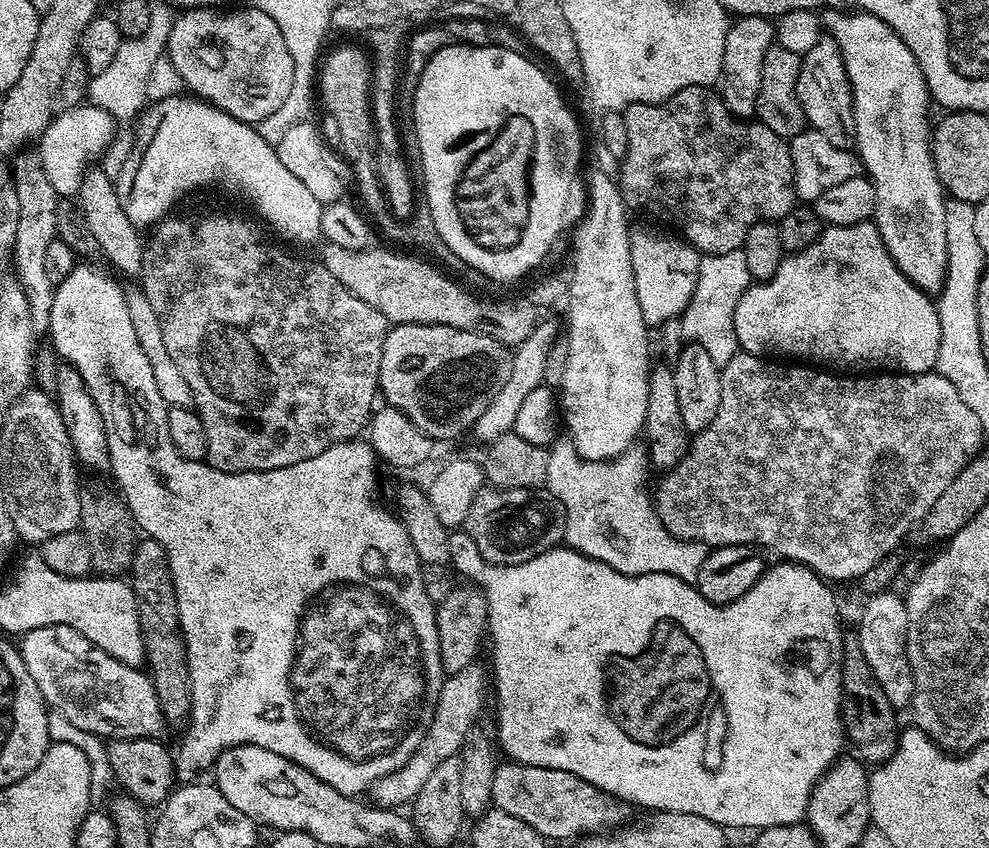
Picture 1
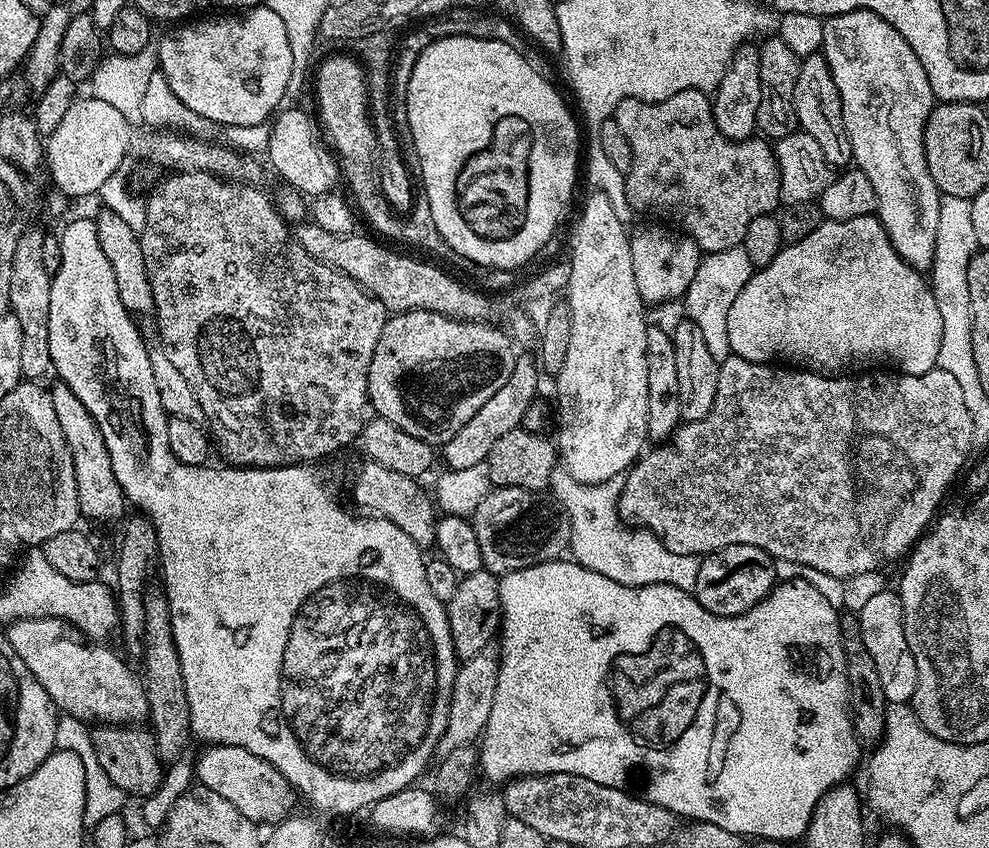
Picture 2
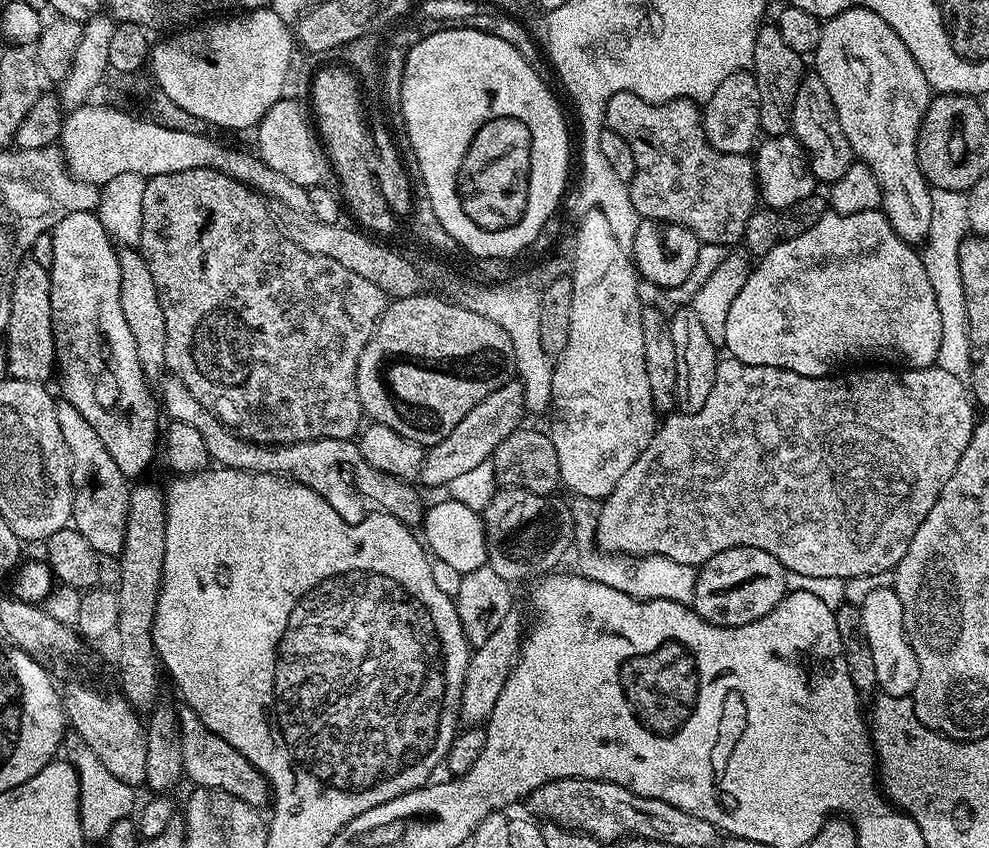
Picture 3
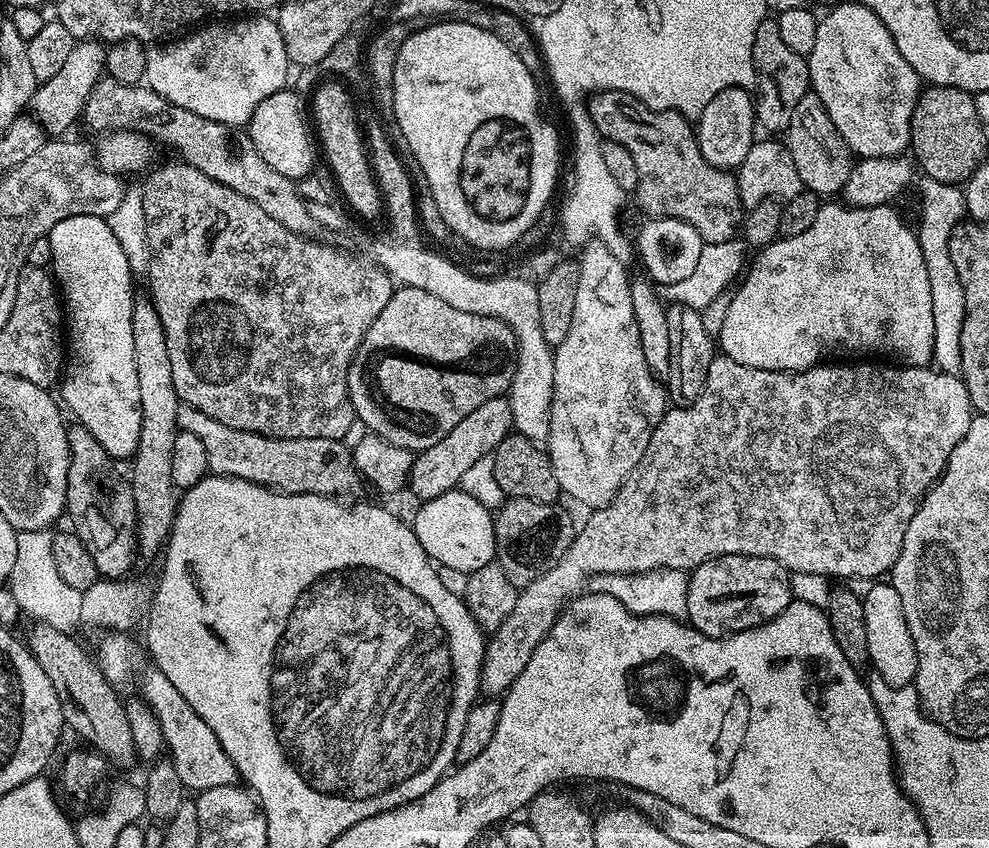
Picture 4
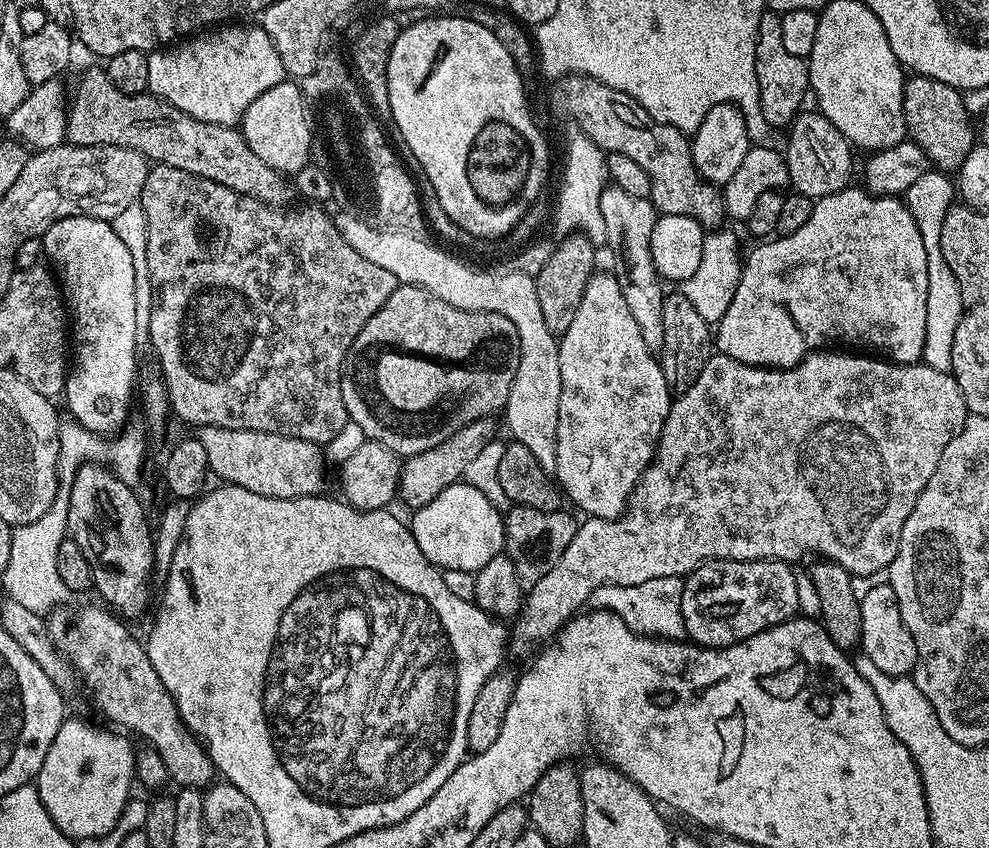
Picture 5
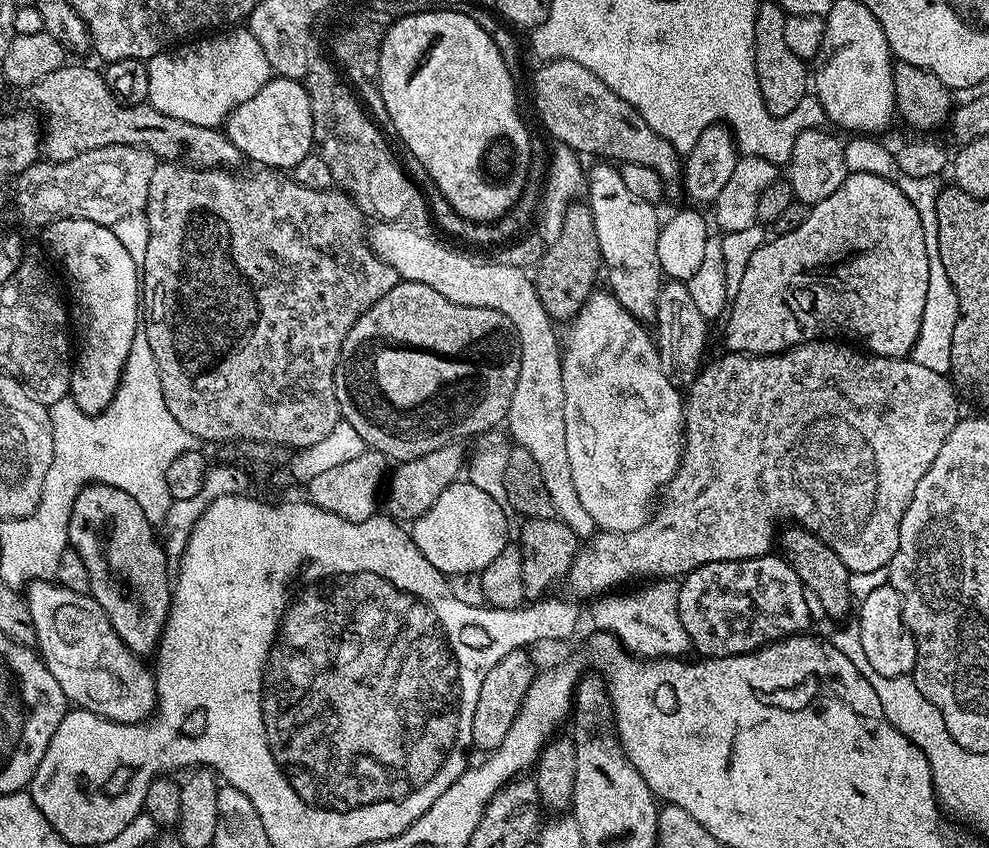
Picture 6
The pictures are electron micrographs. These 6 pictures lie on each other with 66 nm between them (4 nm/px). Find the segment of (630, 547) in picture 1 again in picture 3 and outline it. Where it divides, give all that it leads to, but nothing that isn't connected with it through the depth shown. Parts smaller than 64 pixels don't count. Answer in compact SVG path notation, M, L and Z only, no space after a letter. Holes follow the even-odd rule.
M580 498L575 502L577 504L571 505L574 548L575 551L584 552L580 556L579 575L585 576L587 580L602 582L614 590L622 590L622 594L630 594L636 600L673 600L679 604L691 605L697 574L693 565L674 562L665 556L621 556L597 550L594 547L597 513L593 501Z

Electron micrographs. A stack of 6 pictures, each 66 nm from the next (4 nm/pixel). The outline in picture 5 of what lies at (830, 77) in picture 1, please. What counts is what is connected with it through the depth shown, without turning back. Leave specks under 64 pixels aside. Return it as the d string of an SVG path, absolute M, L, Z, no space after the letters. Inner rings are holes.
M818 110L801 111L787 129L788 148L783 149L784 160L788 164L789 185L799 195L819 198L829 196L849 187L852 176L853 145Z

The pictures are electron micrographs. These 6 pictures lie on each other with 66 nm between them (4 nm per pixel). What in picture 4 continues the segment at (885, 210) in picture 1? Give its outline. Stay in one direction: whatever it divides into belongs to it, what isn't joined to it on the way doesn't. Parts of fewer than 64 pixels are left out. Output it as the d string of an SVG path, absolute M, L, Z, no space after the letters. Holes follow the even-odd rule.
M859 2L840 4L819 17L818 39L806 57L811 91L822 98L830 122L857 157L898 156L910 148L914 106L920 101L920 76L898 54L890 30Z

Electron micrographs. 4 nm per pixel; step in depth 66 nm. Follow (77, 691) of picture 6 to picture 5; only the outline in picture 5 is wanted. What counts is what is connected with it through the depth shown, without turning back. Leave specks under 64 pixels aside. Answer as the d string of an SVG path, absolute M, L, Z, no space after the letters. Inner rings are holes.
M65 602L47 613L48 629L54 642L68 657L79 679L81 676L85 686L92 691L101 714L145 736L148 739L145 741L158 750L173 785L199 789L211 785L214 765L208 749L184 725L174 698L166 686L162 686L158 670L154 670L147 647L136 641L135 634L115 611L96 604L80 604L75 608L72 602Z

